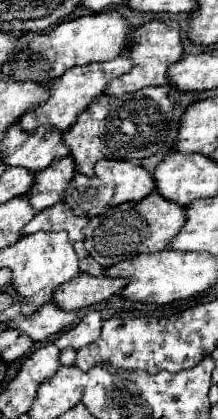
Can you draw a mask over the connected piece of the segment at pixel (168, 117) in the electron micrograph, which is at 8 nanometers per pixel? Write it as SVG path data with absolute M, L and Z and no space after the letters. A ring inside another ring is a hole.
M145 87L123 97L99 95L77 117L75 125L63 133L63 143L69 147L77 171L91 175L99 159L141 161L157 151L171 151L179 123L173 121L175 91L169 87Z

